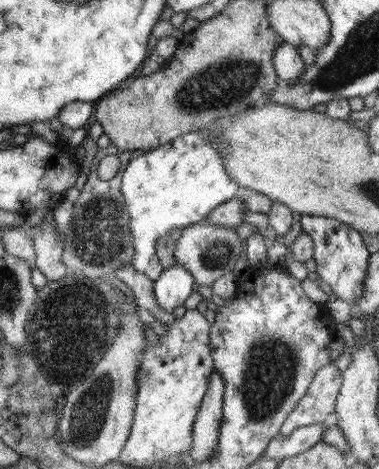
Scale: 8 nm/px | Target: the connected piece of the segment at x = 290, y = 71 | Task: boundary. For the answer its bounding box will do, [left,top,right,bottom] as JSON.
[272,41,306,85]

